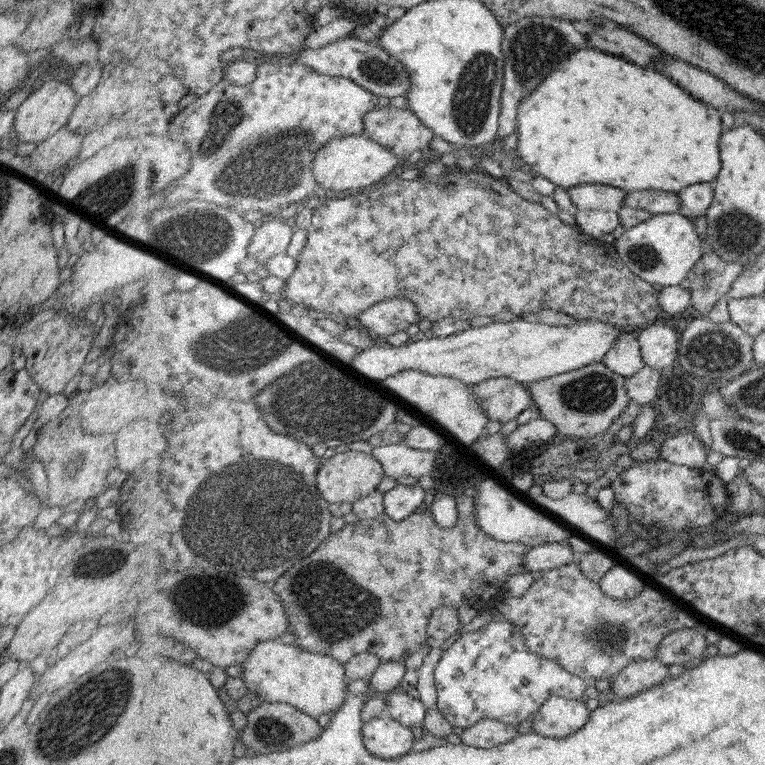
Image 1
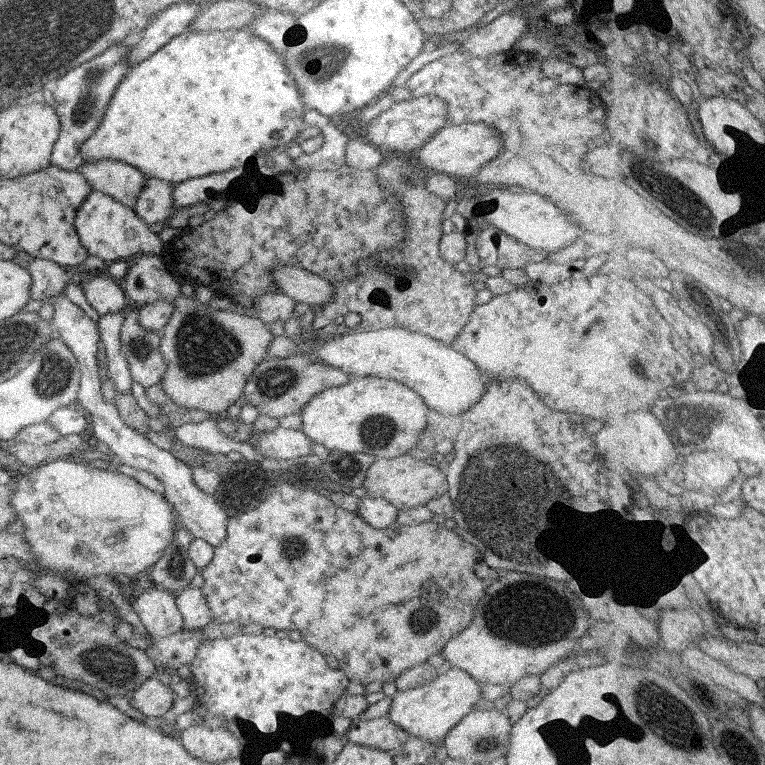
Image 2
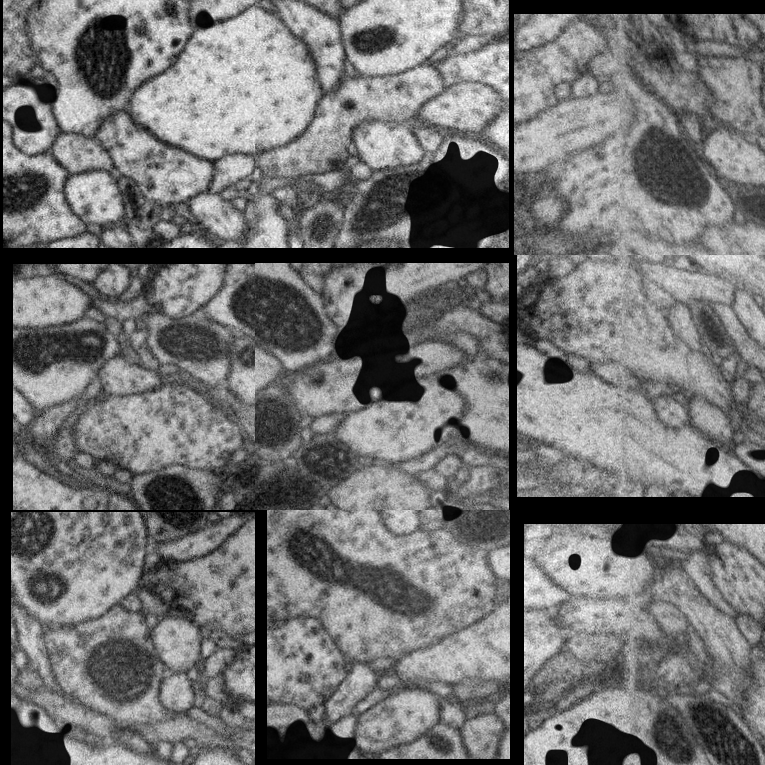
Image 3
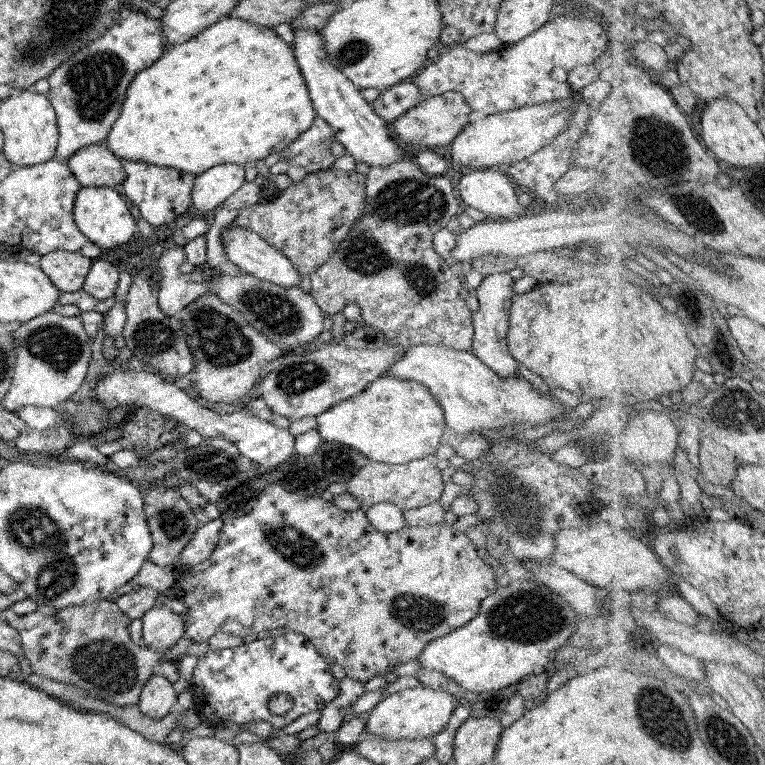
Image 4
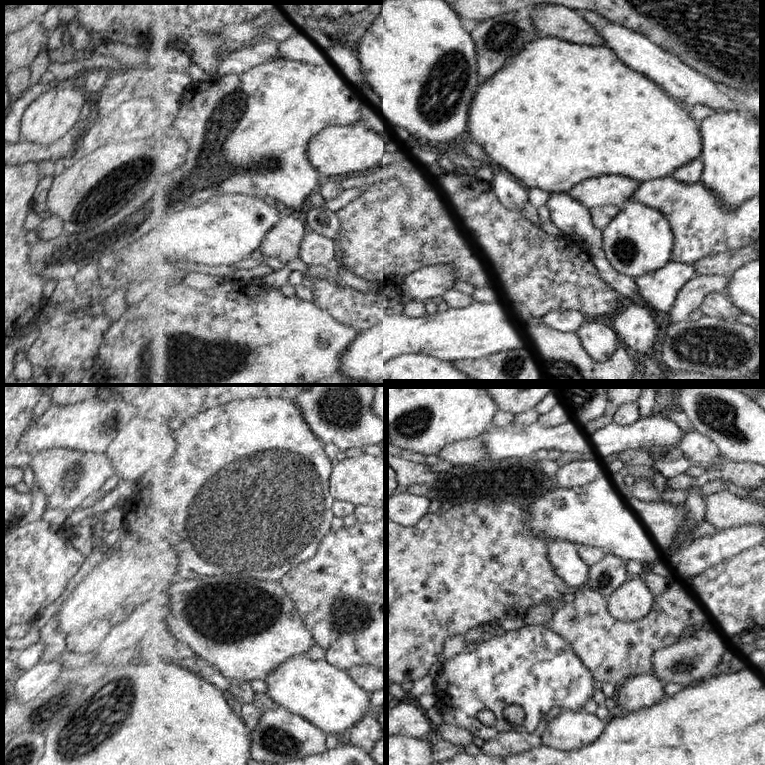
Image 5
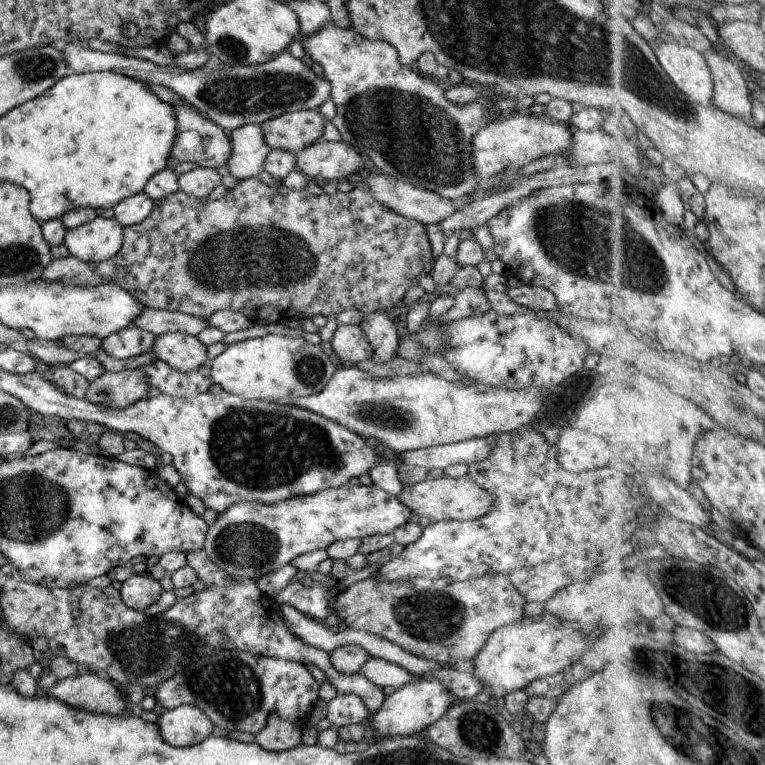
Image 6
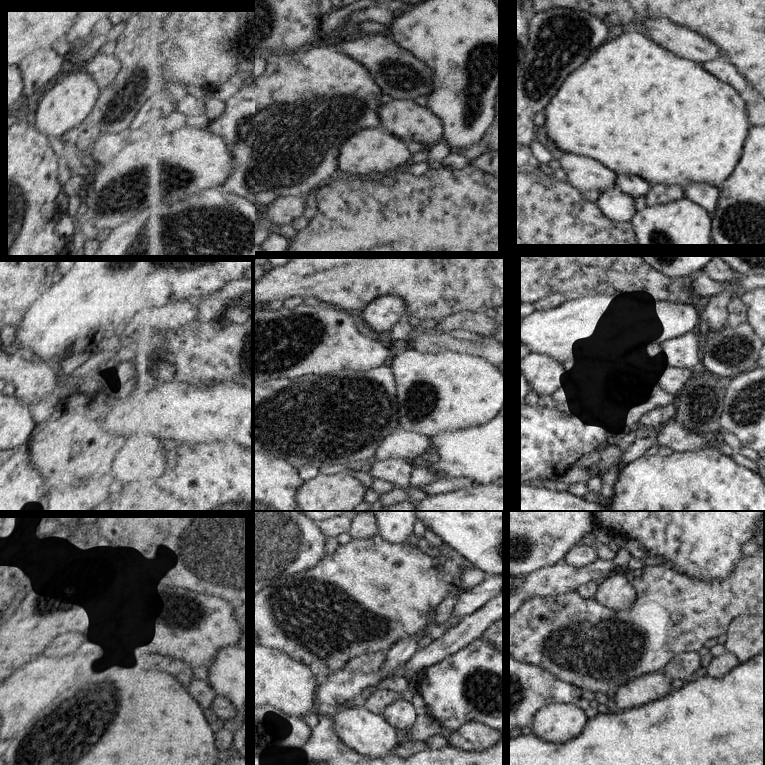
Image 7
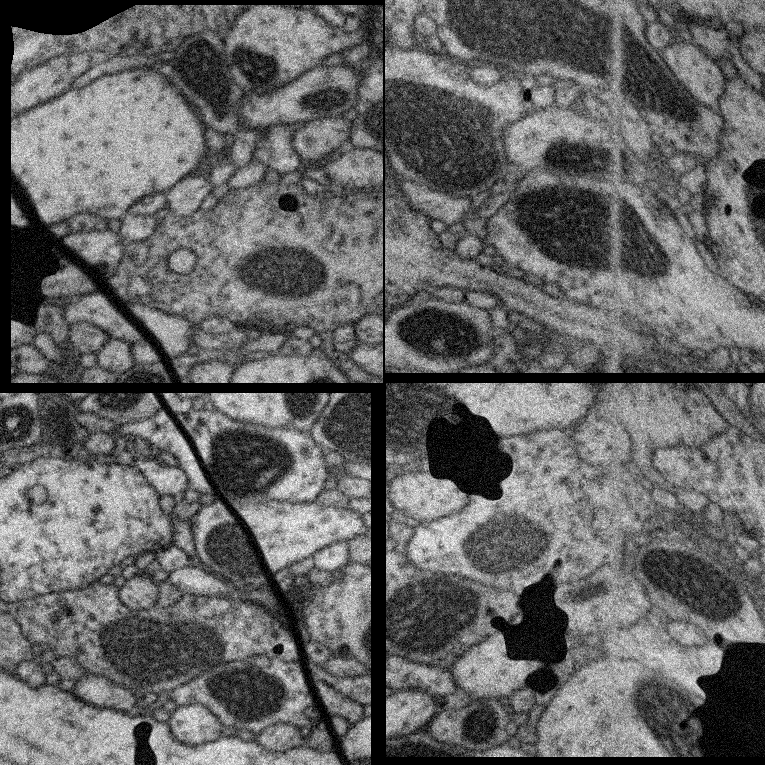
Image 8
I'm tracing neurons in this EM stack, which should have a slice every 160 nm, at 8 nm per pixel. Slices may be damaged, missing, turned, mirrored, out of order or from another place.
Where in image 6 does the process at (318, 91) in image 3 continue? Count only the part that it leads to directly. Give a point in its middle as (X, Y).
(94, 138)

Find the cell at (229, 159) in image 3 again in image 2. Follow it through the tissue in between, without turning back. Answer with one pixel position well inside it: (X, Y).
(192, 192)

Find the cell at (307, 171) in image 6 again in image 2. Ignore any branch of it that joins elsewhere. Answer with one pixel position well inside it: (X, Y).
(459, 151)

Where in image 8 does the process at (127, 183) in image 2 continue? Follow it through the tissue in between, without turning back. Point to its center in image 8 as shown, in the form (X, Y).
(184, 198)

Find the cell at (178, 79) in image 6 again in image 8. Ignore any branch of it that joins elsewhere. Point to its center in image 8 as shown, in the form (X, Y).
(326, 91)

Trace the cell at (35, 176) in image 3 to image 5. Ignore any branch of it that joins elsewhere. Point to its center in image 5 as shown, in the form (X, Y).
(701, 229)

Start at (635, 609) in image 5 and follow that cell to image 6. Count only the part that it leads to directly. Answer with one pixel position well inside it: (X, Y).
(139, 592)

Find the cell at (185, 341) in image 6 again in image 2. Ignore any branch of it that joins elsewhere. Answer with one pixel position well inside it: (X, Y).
(278, 387)

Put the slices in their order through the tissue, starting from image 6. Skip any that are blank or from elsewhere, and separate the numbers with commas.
6, 8, 7, 1, 5, 2, 4, 3

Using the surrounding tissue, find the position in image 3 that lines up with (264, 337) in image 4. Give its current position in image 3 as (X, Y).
(262, 344)

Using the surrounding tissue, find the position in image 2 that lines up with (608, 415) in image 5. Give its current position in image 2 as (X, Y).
(146, 398)

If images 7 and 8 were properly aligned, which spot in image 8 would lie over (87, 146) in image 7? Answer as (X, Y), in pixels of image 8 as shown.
(684, 126)

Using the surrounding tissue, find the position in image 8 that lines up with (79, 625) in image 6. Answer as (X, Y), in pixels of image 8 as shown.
(77, 629)

